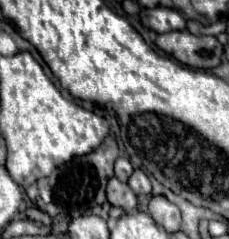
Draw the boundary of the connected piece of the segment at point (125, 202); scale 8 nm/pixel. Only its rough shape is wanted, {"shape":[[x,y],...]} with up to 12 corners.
{"shape":[[116,177],[108,181],[106,197],[112,205],[136,211],[138,197]]}

